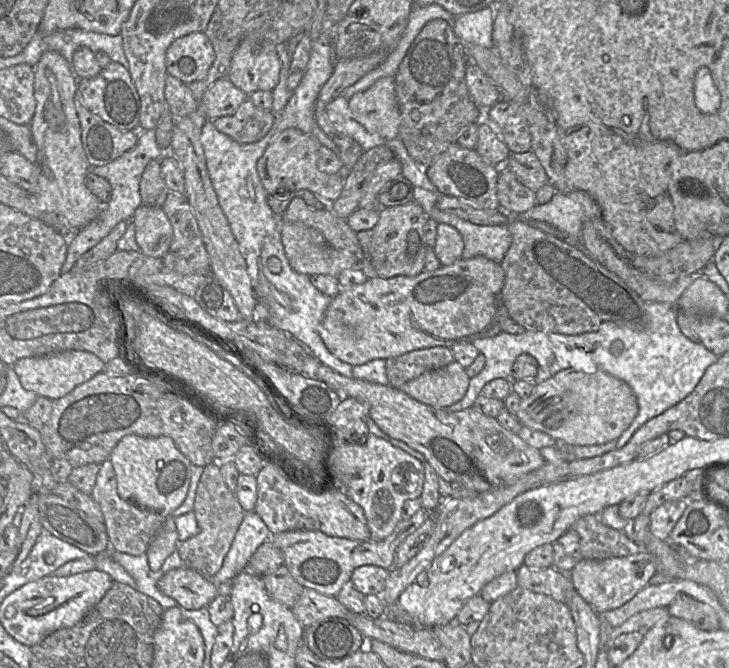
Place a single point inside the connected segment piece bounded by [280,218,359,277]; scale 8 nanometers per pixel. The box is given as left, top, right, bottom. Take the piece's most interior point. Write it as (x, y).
(308, 252)

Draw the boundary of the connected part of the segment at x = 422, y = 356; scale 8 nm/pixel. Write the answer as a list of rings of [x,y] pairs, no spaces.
[[[432,347],[414,350],[386,360],[386,374],[389,385],[399,389],[405,383],[422,374],[443,368],[455,361],[448,347]]]

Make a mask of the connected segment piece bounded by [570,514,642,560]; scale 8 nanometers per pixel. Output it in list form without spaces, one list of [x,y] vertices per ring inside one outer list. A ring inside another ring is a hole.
[[[585,515],[570,528],[579,535],[579,548],[583,559],[604,560],[626,557],[642,551],[624,532],[604,524],[599,515]]]

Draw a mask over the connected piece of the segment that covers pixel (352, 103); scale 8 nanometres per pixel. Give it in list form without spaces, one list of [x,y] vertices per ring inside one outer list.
[[[394,77],[378,79],[367,90],[355,93],[348,103],[355,120],[367,131],[389,140],[398,137],[400,110]]]

